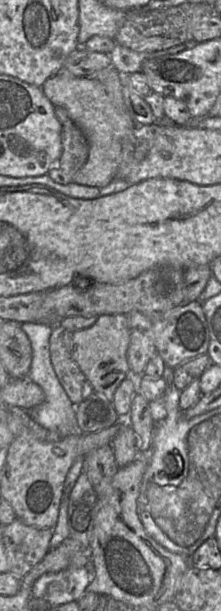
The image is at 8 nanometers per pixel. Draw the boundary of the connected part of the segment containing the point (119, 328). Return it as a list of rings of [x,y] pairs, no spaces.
[[[104,314],[98,316],[91,326],[72,332],[72,358],[90,382],[94,393],[111,402],[115,390],[125,378],[128,378],[130,371],[127,350],[131,331],[126,315]]]

